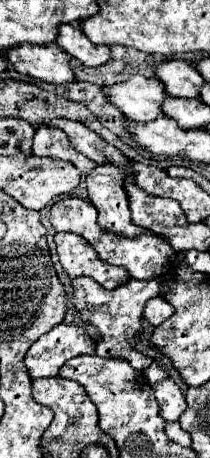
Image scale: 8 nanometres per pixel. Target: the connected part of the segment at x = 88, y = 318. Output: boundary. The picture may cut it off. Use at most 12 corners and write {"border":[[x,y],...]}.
{"border":[[73,279],[73,303],[101,333],[99,357],[137,371],[153,361],[129,341],[143,305],[161,295],[159,279],[131,279],[115,291]]}

